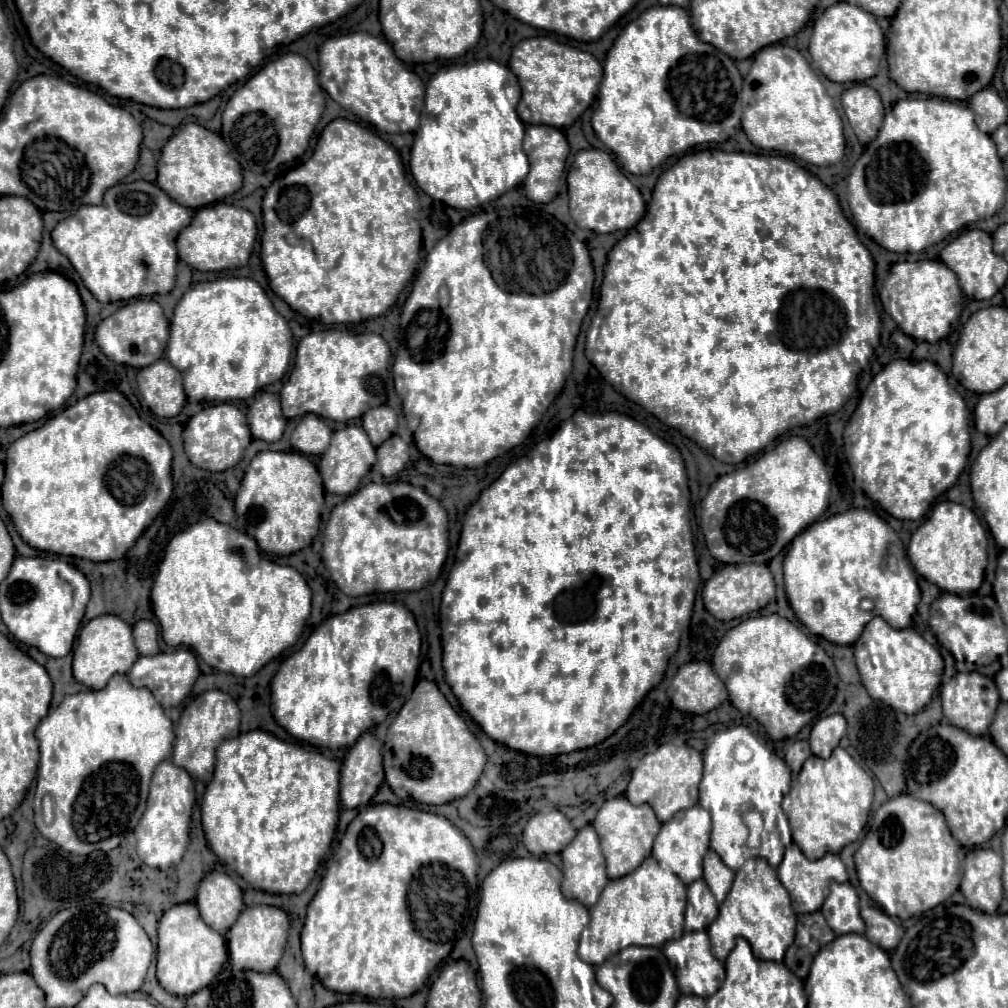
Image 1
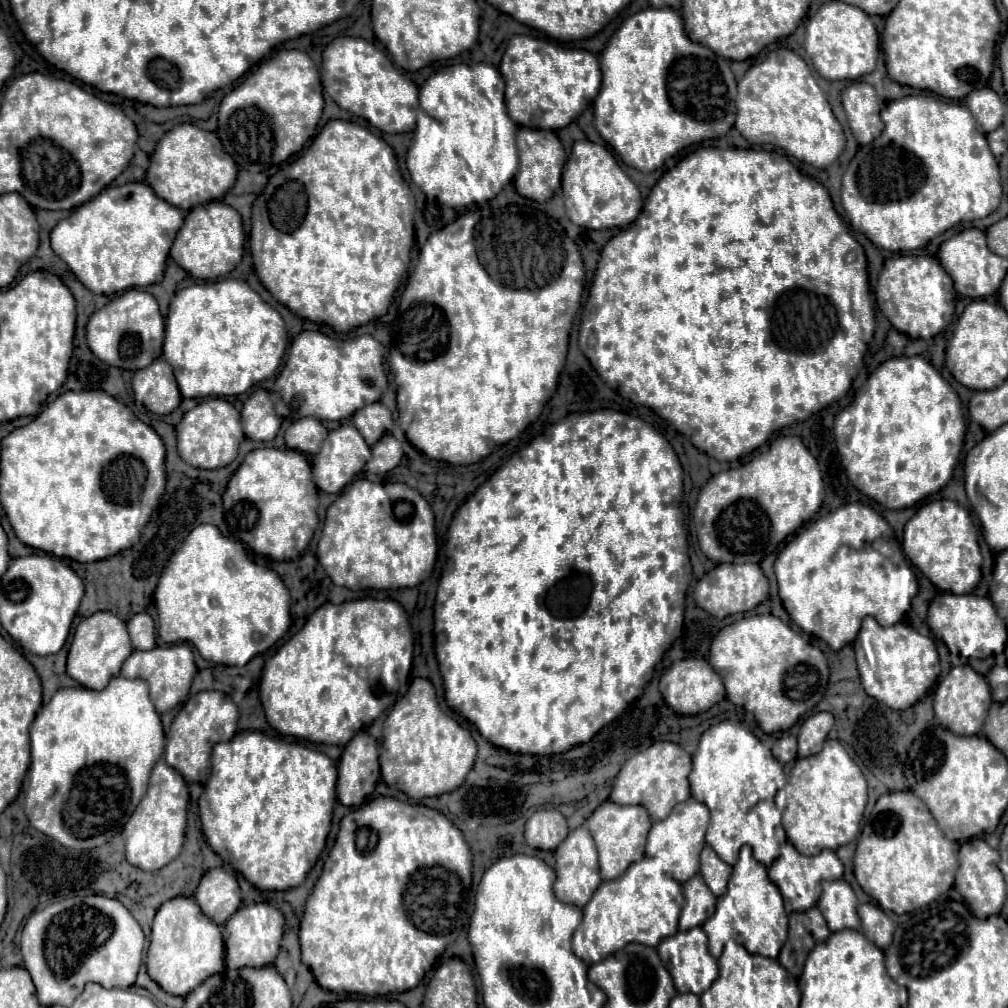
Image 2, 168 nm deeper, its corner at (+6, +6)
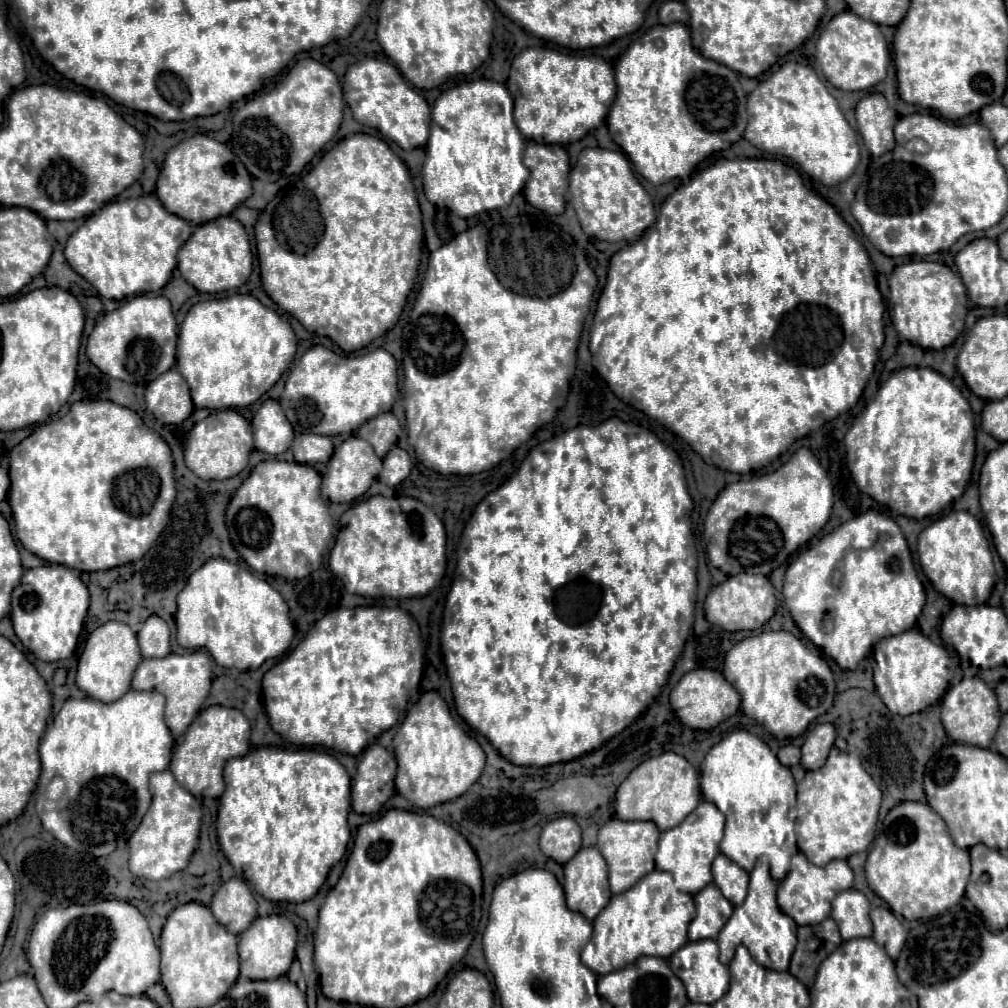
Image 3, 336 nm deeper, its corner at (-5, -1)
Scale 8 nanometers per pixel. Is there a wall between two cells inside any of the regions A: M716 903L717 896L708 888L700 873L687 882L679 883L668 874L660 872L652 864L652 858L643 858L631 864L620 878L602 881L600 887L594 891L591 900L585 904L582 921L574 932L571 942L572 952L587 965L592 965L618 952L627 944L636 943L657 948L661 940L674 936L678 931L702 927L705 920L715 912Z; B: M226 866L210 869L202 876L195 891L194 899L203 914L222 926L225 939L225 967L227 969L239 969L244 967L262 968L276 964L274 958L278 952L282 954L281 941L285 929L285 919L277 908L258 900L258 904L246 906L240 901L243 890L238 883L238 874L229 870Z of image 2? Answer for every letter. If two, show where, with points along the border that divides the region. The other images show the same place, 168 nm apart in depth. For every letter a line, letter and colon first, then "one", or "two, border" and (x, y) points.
A: two, border (681, 883), (684, 901), (678, 918), (679, 930)
B: two, border (242, 902), (240, 907), (221, 925)

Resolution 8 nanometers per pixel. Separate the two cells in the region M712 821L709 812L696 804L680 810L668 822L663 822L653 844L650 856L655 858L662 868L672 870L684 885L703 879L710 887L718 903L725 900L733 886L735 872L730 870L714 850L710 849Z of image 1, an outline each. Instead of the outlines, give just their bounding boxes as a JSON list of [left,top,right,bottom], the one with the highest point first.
[[650,804,712,885],[703,849,735,903]]

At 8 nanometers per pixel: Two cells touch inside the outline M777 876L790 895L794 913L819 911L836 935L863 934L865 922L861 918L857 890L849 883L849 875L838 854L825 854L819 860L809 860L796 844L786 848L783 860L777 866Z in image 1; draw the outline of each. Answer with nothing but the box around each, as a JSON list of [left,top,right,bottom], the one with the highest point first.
[[777,844,849,915],[820,882,865,935]]

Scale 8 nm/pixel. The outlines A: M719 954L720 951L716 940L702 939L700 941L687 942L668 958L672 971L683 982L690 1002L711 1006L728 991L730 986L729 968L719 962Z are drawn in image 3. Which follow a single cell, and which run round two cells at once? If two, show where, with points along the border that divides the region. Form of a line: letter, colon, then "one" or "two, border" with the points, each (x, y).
A: one

